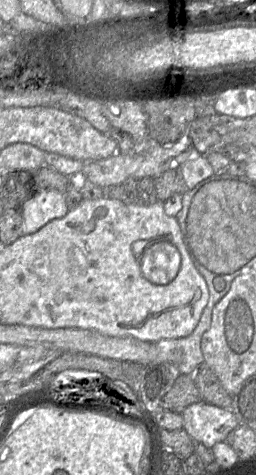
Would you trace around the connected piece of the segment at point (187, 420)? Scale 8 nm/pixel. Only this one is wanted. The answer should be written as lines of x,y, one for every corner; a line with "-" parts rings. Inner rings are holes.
202,400
187,406
181,414
183,429
207,448
225,441
229,433
239,426
230,408
220,408

